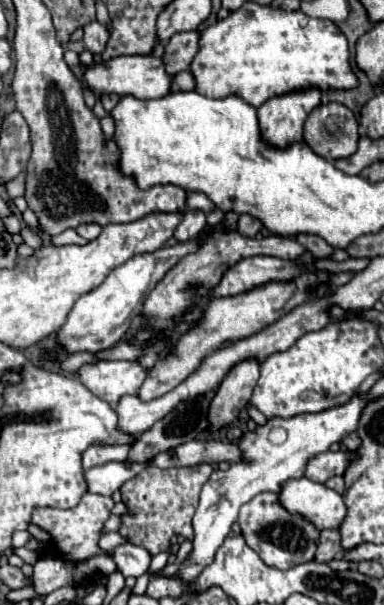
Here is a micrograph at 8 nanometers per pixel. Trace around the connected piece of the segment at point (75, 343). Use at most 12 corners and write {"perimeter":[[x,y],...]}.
{"perimeter":[[199,237],[139,253],[77,299],[57,341],[97,353]]}

